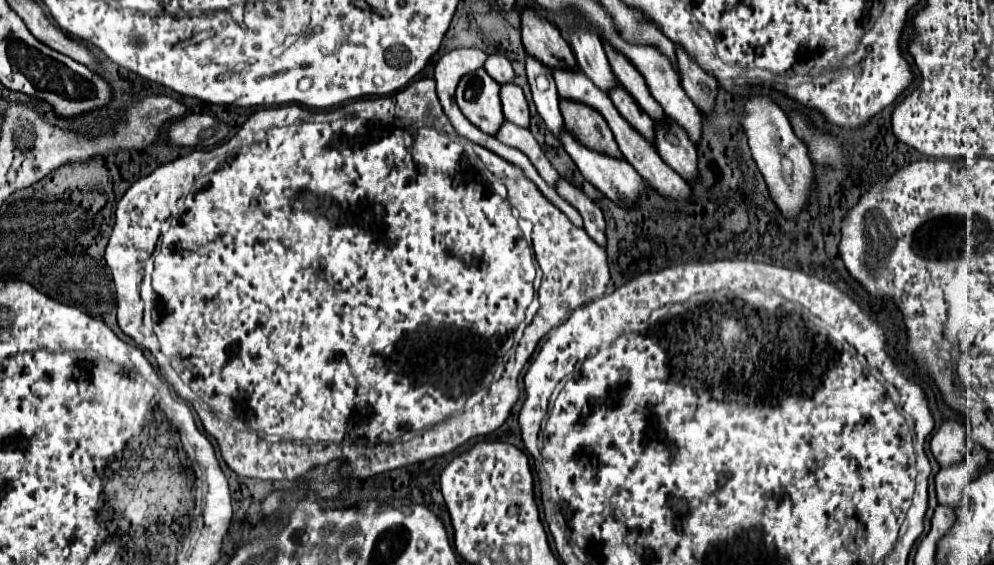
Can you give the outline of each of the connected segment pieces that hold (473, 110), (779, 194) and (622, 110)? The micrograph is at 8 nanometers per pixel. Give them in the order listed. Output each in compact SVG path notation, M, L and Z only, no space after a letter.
M484 69L466 75L458 83L456 101L468 121L480 131L496 135L502 127L504 115L500 105L500 85Z
M752 95L744 103L744 119L742 125L748 135L748 143L752 149L752 157L764 175L764 181L768 185L768 193L776 205L776 209L786 217L786 219L796 219L806 203L808 195L812 189L814 181L814 167L808 157L806 145L794 135L792 125L784 111L772 103L768 97Z
M618 85L618 89L614 89L614 93L610 93L610 99L614 103L614 107L618 109L618 113L646 139L654 145L654 121L650 121L650 117L646 117L646 113L642 113L642 109L638 109L638 105L634 103L634 99L626 93L626 89L622 89Z

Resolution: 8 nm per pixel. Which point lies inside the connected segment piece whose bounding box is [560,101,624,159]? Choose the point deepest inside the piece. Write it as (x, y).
(588, 128)

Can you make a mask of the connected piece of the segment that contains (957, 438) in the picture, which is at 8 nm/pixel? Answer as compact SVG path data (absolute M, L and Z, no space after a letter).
M944 421L930 441L930 451L940 467L956 465L967 453L966 427L958 421Z

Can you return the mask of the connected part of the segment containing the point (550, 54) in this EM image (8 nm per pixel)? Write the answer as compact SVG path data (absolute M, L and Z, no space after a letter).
M532 9L522 11L522 43L526 53L548 69L578 69L576 57L556 25L540 19Z

